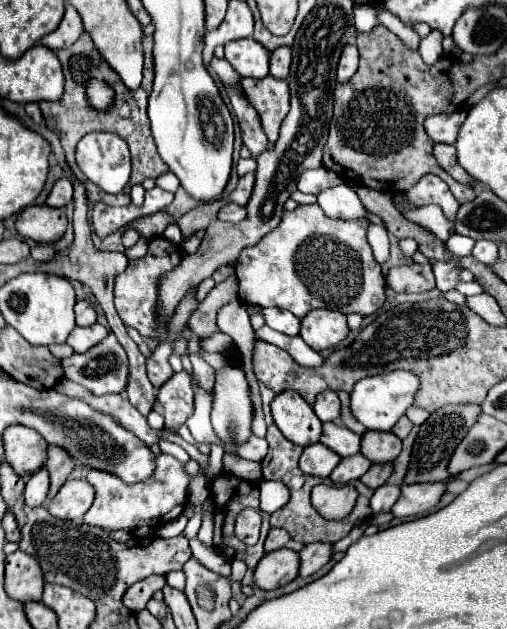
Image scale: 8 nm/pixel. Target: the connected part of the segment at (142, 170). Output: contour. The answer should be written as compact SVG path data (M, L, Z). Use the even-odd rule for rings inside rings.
M84 33L74 45L70 45L70 47L66 47L66 49L62 49L62 51L56 53L58 59L60 59L60 63L62 63L62 67L64 67L64 75L66 75L64 95L60 97L60 101L54 101L54 103L42 101L42 103L38 103L38 105L40 105L40 109L42 109L42 115L44 115L44 121L46 121L48 129L52 129L52 131L60 137L62 147L64 147L64 153L66 153L66 163L68 163L70 169L76 173L76 177L80 177L80 181L86 185L86 189L88 189L88 199L90 199L92 203L102 201L102 203L106 203L106 205L130 205L130 189L132 189L132 185L144 183L146 179L156 179L158 175L162 175L162 173L168 171L166 163L162 163L162 159L160 159L160 155L158 155L158 151L156 151L156 145L154 145L154 139L152 139L152 133L150 133L150 121L148 121L148 115L146 115L146 105L148 105L150 91L152 91L152 81L154 81L154 55L152 55L152 49L154 49L154 39L152 39L152 37L144 37L144 79L142 79L142 85L140 85L138 91L130 91L130 89L124 85L124 81L120 79L120 75L114 73L114 71L108 67L108 63L106 63L106 61L100 57L100 53L92 47L92 39L88 37L88 33ZM72 59L84 59L84 61L86 61L86 69L82 69L82 71L78 71L78 73L72 71ZM92 77L104 79L106 83L110 83L110 85L114 87L114 91L116 91L116 103L114 103L112 109L108 109L108 111L94 111L92 107L88 107L86 99L82 97L82 89L86 89L86 83L88 83L88 79L92 79ZM92 131L102 131L102 133L110 131L110 133L116 133L116 135L120 135L120 137L128 143L128 147L130 147L130 153L132 153L132 177L130 177L128 183L132 183L132 185L126 185L126 187L124 187L120 193L116 193L116 195L104 193L96 183L88 181L88 179L82 175L82 171L80 171L80 167L76 165L76 161L74 161L74 153L76 153L78 141L80 141L86 133L92 133Z

